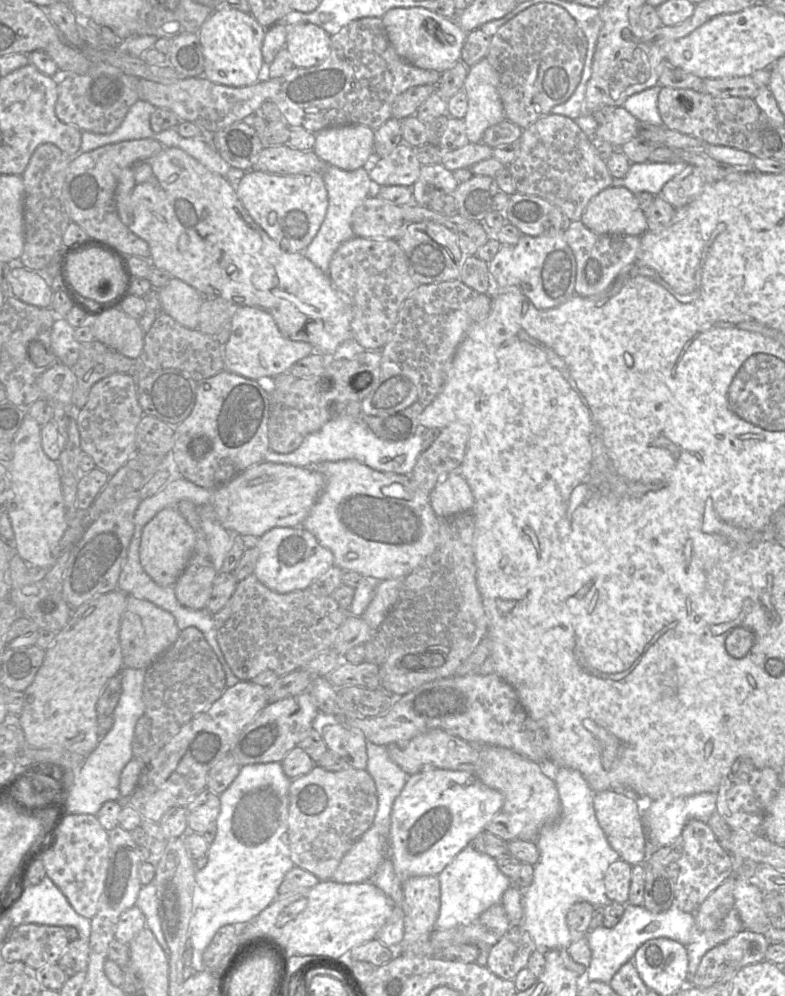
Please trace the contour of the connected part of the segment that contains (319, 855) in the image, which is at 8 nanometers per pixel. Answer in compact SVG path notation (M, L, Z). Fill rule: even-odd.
M315 764L310 772L291 780L289 787L288 845L295 866L309 871L320 881L332 879L343 856L373 824L377 804L376 786L366 769L346 767L341 771L333 772Z

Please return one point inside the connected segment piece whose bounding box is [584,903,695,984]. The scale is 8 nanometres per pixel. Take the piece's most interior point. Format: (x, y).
(611, 948)

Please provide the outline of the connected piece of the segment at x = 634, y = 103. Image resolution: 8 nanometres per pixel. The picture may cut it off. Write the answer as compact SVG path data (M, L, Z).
M659 84L633 94L622 105L630 114L641 122L662 126L663 121L658 111L657 101L662 86Z

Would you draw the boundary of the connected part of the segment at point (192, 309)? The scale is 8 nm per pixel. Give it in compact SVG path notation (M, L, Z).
M172 277L158 290L162 312L167 313L187 328L198 328L202 296L195 288Z

